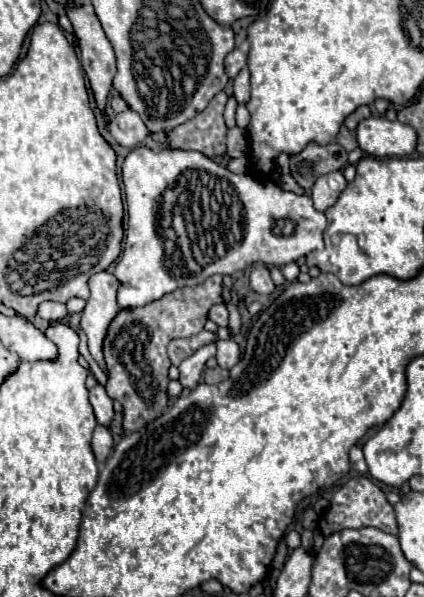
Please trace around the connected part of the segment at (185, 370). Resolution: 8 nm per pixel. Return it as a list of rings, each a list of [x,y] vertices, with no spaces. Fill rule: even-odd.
[[[205,345],[199,351],[195,351],[191,357],[187,357],[181,365],[179,365],[179,383],[185,389],[193,389],[199,381],[201,381],[201,373],[205,367],[205,361],[209,357],[215,357],[215,345]]]

